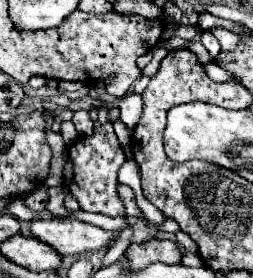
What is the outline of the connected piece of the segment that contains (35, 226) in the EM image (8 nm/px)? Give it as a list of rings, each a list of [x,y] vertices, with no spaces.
[[[34,218],[30,220],[30,232],[62,256],[98,252],[108,248],[112,240],[112,232],[74,218]]]

